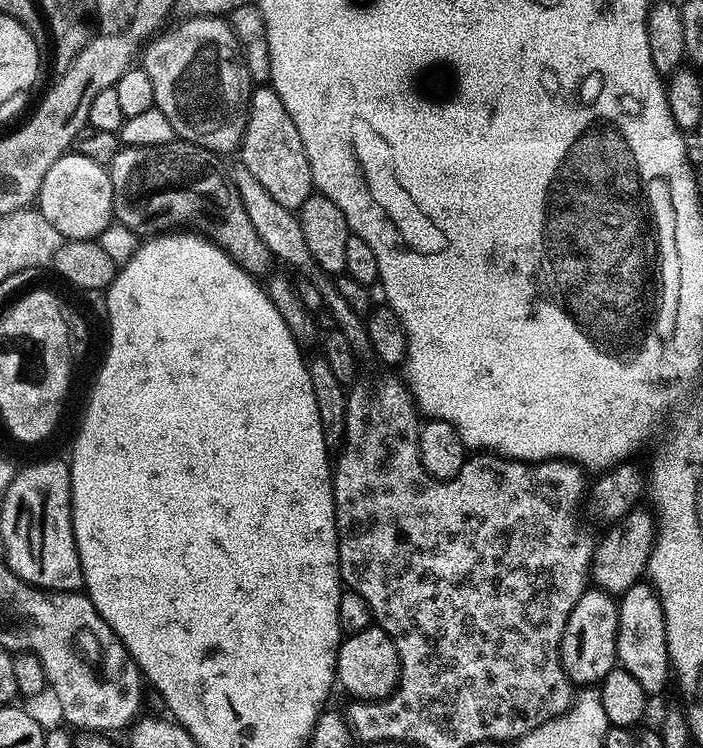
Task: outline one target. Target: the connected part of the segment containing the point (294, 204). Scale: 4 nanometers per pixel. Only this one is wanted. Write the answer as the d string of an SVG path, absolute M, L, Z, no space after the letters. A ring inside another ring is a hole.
M260 86L253 91L252 105L248 107L248 125L244 131L244 140L238 149L239 163L274 198L274 202L282 202L282 206L299 210L314 194L310 158L306 158L306 150L302 146L302 134L298 134L298 126L294 126L294 118L286 114L286 106L282 106L282 98L270 86Z

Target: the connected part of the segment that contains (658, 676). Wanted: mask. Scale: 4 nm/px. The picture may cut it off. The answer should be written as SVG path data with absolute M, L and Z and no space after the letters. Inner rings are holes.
M641 582L630 586L619 597L616 659L649 694L656 694L670 684L670 661L666 642L664 608L651 583Z

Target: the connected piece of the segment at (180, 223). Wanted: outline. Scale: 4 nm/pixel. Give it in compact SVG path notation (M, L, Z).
M178 139L162 146L121 147L110 165L112 214L115 223L134 230L144 238L168 234L173 230L191 230L218 245L239 268L251 272L257 278L263 278L271 270L272 264L274 265L272 251L258 236L254 222L250 222L250 214L246 212L236 183L232 181L227 171L223 172L216 165L216 160L218 160L217 153Z

